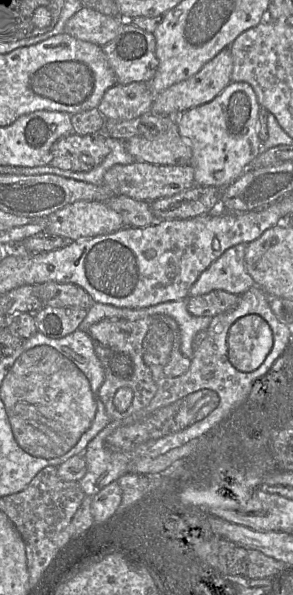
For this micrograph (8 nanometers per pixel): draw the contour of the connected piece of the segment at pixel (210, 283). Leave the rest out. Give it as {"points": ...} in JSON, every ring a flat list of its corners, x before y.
{"points":[[248,243,227,249,205,269,191,286,189,296,198,296,213,290,223,290,242,295,255,285,245,268,245,252]]}

